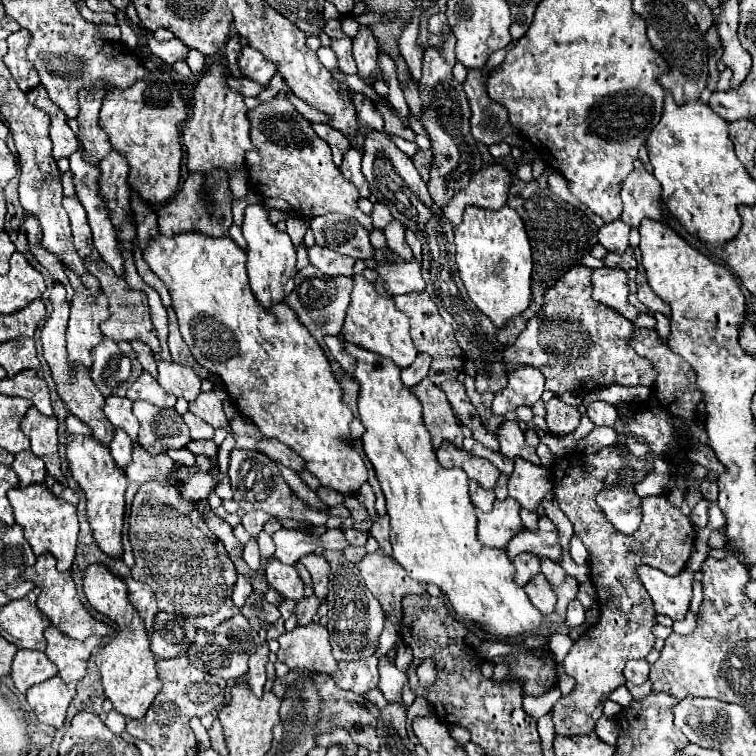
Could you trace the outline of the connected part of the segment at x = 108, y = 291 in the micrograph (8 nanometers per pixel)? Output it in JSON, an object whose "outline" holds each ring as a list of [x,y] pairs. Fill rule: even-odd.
{"outline":[[[84,262],[84,266],[88,266],[88,272],[92,276],[96,276],[100,280],[100,288],[102,292],[108,296],[108,308],[110,308],[110,318],[106,322],[102,322],[100,330],[106,338],[112,338],[114,342],[132,342],[132,340],[142,340],[144,344],[148,344],[152,348],[152,352],[160,352],[160,344],[156,338],[156,330],[150,322],[150,310],[146,304],[146,294],[140,290],[132,290],[128,288],[128,284],[118,278],[104,262]]]}

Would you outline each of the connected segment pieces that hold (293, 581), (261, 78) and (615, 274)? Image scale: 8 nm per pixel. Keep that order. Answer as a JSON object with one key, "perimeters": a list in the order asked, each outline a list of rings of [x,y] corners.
{"perimeters":[[[[270,558],[270,562],[268,562],[266,580],[268,580],[270,588],[278,590],[284,598],[298,600],[298,598],[304,596],[304,594],[302,594],[304,582],[300,580],[296,568],[294,568],[294,566],[286,566],[286,564],[278,562],[276,558]]],[[[244,46],[240,50],[240,56],[238,56],[238,68],[242,72],[242,76],[258,82],[260,86],[266,86],[272,76],[276,74],[274,70],[274,64],[268,62],[262,54],[258,54],[258,50],[250,48],[250,46]]],[[[598,268],[592,274],[592,298],[600,304],[606,304],[620,312],[624,318],[628,318],[636,328],[648,328],[652,330],[656,326],[656,320],[652,314],[638,312],[628,302],[628,278],[626,272],[620,268]]]]}

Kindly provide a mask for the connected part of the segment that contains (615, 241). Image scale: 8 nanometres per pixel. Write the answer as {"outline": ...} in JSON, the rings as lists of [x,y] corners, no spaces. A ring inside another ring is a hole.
{"outline":[[[616,220],[616,222],[610,222],[610,224],[604,224],[598,232],[598,242],[608,250],[608,252],[616,252],[616,254],[622,254],[626,252],[628,248],[628,234],[630,234],[630,228],[622,222],[622,220]]]}

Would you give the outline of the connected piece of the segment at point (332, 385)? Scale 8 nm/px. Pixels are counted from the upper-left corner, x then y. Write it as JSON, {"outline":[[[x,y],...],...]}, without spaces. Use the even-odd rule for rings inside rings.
{"outline":[[[158,234],[144,250],[144,260],[166,284],[178,316],[180,336],[194,360],[224,382],[238,412],[252,420],[266,438],[276,438],[292,448],[322,486],[342,494],[358,492],[368,478],[368,470],[350,442],[350,422],[354,414],[344,402],[344,392],[330,370],[326,354],[298,318],[294,318],[294,312],[284,302],[270,310],[260,308],[246,276],[246,252],[228,236],[206,238],[204,234],[178,234],[162,238]]]}

